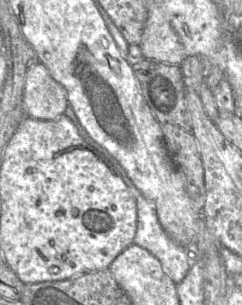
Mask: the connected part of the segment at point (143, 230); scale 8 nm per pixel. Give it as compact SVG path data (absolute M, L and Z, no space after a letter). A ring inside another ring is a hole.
M124 170L123 173L124 182L137 203L137 228L133 242L151 252L160 261L164 273L177 285L191 266L188 250L166 233L159 222L155 204L141 193Z

